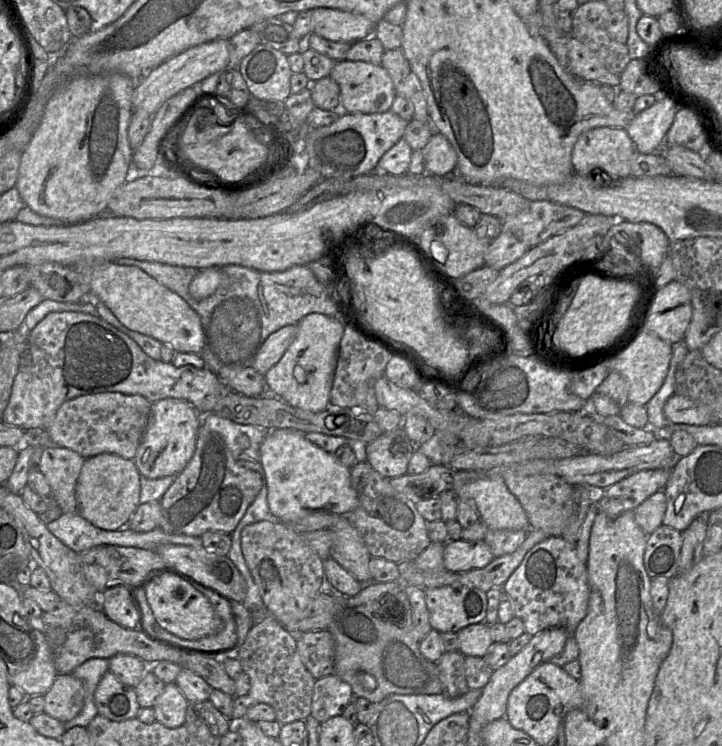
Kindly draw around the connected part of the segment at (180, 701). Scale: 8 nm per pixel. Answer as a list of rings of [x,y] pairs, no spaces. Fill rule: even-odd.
[[[175,683],[165,684],[153,705],[155,721],[167,728],[179,727],[184,724],[187,705],[188,700]]]

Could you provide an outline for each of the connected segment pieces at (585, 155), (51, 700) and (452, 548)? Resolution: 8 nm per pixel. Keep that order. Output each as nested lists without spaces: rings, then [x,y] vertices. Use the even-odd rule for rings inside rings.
[[[598,127],[582,133],[574,144],[571,153],[571,163],[574,173],[581,176],[589,175],[593,169],[606,172],[612,180],[631,175],[633,156],[636,153],[635,146],[625,128]]]
[[[57,674],[51,688],[44,695],[44,712],[66,723],[74,719],[84,706],[83,682],[72,674]]]
[[[450,540],[444,546],[444,567],[446,570],[454,573],[481,569],[494,558],[491,548],[485,540]]]

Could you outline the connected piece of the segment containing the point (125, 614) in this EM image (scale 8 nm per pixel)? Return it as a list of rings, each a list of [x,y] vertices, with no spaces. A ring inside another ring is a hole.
[[[118,585],[105,589],[98,594],[96,606],[111,621],[126,629],[136,629],[139,626],[140,619],[130,600],[127,586]]]

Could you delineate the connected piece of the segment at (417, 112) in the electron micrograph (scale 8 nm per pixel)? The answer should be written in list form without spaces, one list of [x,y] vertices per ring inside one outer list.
[[[401,48],[385,50],[381,65],[390,75],[396,94],[402,95],[412,102],[413,119],[430,123],[427,101],[421,82]]]

